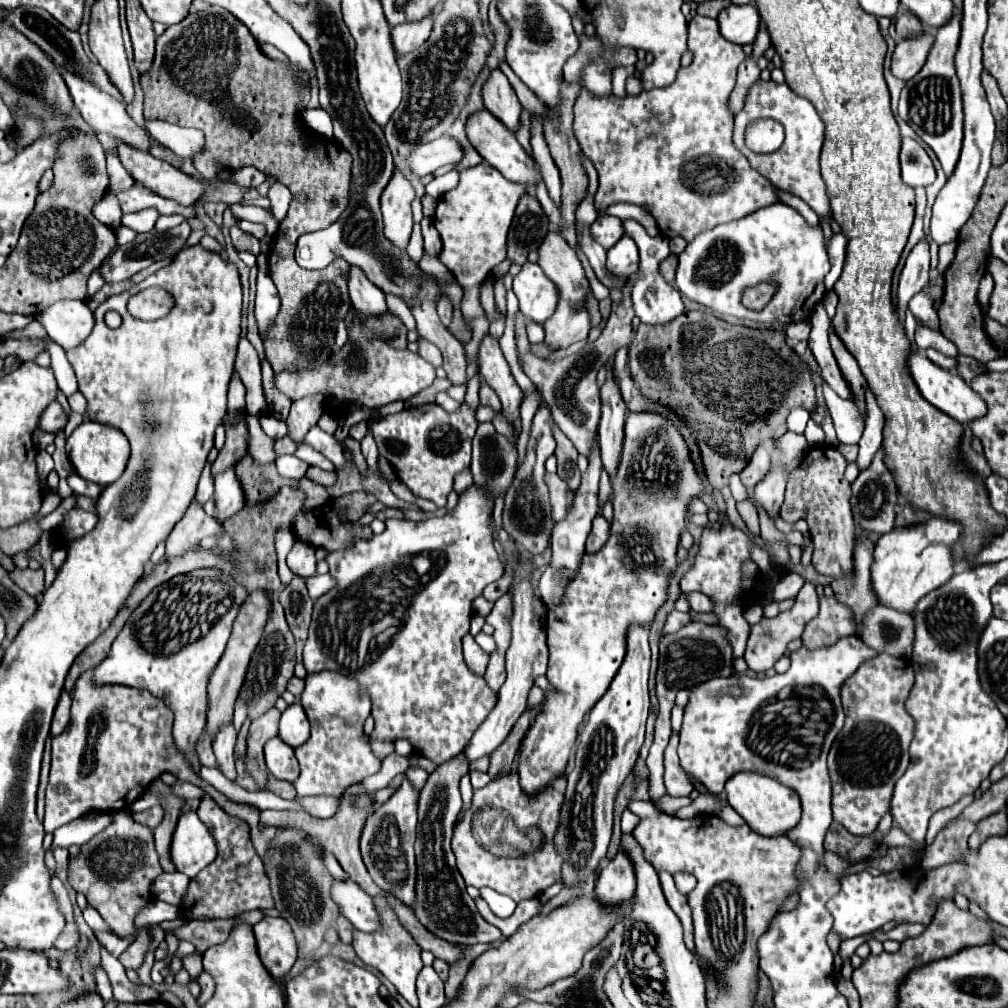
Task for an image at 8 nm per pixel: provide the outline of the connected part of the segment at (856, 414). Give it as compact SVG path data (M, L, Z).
M822 381L822 391L824 391L828 411L834 419L838 441L840 443L858 443L862 437L862 431L864 431L860 409L854 407L852 401L838 397L836 391L830 391L830 387L826 387L826 381Z

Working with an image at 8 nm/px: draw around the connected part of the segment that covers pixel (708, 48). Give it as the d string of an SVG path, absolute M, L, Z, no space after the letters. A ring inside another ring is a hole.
M579 14L572 17L572 23L576 35L580 37L580 49L578 55L566 63L564 81L580 85L580 93L574 103L574 135L600 175L600 187L594 197L598 211L620 201L646 205L652 211L652 217L656 219L664 237L684 237L690 243L702 231L742 219L762 207L770 207L780 201L778 189L750 167L748 159L736 149L732 141L734 113L728 109L728 99L736 85L736 69L742 61L748 59L748 55L740 45L726 43L722 39L716 19L694 15L688 23L687 40L688 49L694 53L694 61L684 69L680 67L678 77L670 87L642 91L636 97L598 97L582 87L582 71L586 63L602 57L610 61L613 67L621 67L636 64L638 58L636 51L630 47L606 47L602 39L584 35L584 21Z

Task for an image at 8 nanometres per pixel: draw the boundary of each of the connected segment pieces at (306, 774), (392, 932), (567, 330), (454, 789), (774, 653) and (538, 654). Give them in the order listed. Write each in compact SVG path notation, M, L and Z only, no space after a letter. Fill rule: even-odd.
M336 671L308 675L300 703L308 715L312 733L310 739L296 749L296 759L302 769L300 777L294 781L298 797L340 797L346 787L380 771L380 759L372 753L370 743L364 739L364 721L370 715L370 701L368 697L360 699L358 683L354 683L354 679Z
M378 897L378 899L374 899L374 903L376 903L376 909L378 909L382 921L384 921L384 929L376 935L366 935L366 933L354 931L354 943L352 943L354 951L364 961L364 965L378 969L412 1007L418 1007L418 995L416 995L414 981L416 981L418 971L424 967L420 961L420 947L414 943L410 933L398 923L396 913L388 907L388 903L384 899Z
M550 231L550 235L546 235L546 239L542 241L542 247L538 249L538 253L540 253L538 265L544 269L548 279L558 287L558 295L560 295L556 313L544 323L544 331L546 331L546 339L544 341L552 349L566 349L568 345L588 337L592 319L590 319L590 313L586 309L586 301L584 299L586 299L586 295L590 291L590 283L588 283L588 277L584 273L584 267L582 267L580 259L576 257L574 249L566 243L566 239L562 235Z
M450 759L446 765L438 765L434 773L430 773L426 785L420 791L420 803L418 803L418 839L416 839L416 901L414 901L414 915L416 919L434 935L438 935L444 941L450 943L462 943L462 945L474 945L474 943L492 943L502 937L500 929L484 921L484 917L478 913L474 899L466 893L466 885L462 875L456 871L454 853L450 849L450 839L454 833L456 815L462 809L460 799L460 779L468 773L468 763L462 763L462 759Z
M806 581L804 587L800 589L800 593L798 593L798 597L796 597L796 601L794 601L794 605L792 605L792 609L788 609L788 611L784 611L784 613L778 613L774 619L762 617L760 623L752 625L750 639L748 639L746 653L744 653L744 659L746 659L748 667L750 667L752 671L756 671L756 673L772 669L774 663L784 655L786 645L788 645L792 639L800 637L802 631L804 631L804 627L806 627L806 623L808 623L810 619L814 619L816 615L818 615L818 595L816 595L816 587Z
M518 563L514 567L514 583L510 591L514 593L514 615L512 615L512 641L506 651L506 683L498 691L498 703L486 717L486 721L476 729L474 737L464 749L464 757L468 763L490 755L498 745L504 743L510 729L526 709L528 691L534 685L534 679L538 675L544 675L548 669L548 645L546 645L546 631L542 631L542 603L538 603L538 597L534 595L534 589L530 585L532 567L530 563Z

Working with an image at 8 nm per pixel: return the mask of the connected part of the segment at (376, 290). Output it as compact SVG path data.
M350 265L348 289L354 309L362 311L362 315L372 317L372 315L382 315L386 311L384 291L380 287L374 287L374 283L366 277L366 273L360 271L356 265Z

